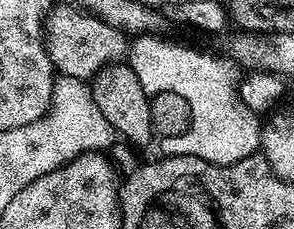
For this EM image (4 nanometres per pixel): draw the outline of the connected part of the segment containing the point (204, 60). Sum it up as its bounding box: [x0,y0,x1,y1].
[128,35,262,165]

